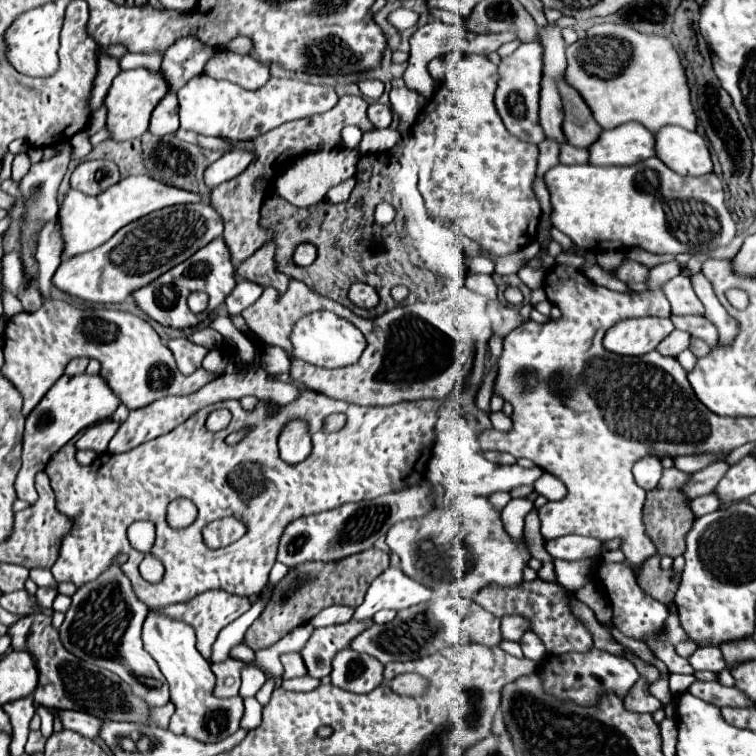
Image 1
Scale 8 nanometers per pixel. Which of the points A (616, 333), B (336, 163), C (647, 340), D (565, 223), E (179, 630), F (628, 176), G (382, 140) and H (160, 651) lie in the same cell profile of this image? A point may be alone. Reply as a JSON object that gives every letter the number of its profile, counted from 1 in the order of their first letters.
{"A":1,"B":2,"C":1,"D":3,"E":4,"F":3,"G":5,"H":4}

